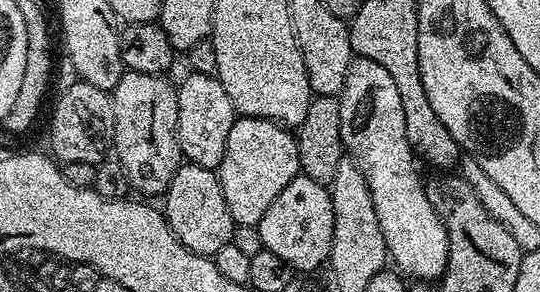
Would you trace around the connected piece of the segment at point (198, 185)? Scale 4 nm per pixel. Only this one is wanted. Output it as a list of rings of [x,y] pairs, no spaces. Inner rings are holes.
[[[189,164],[179,166],[172,176],[172,184],[168,184],[164,201],[164,213],[170,231],[193,254],[212,256],[233,239],[236,224],[228,212],[228,204],[224,204],[224,188],[220,188],[215,171]]]

